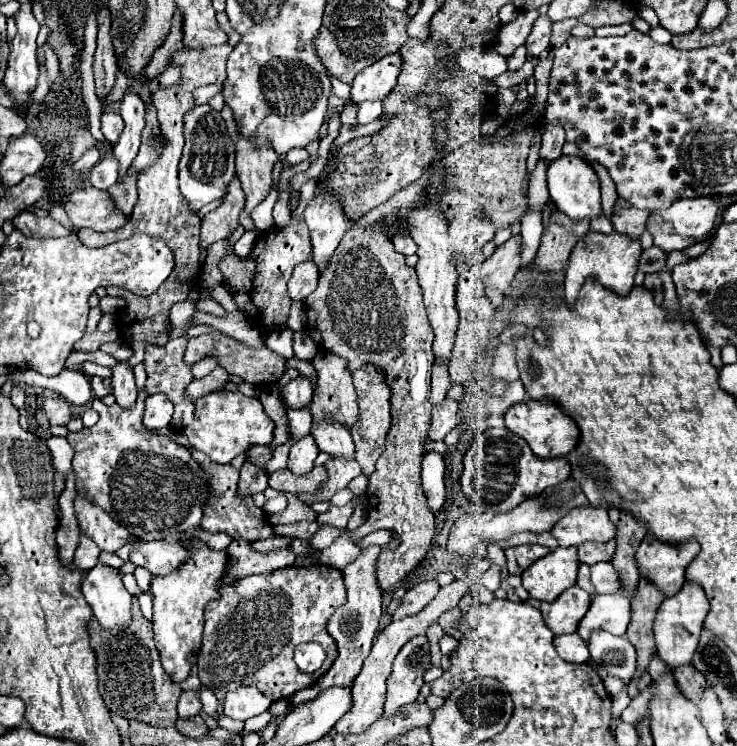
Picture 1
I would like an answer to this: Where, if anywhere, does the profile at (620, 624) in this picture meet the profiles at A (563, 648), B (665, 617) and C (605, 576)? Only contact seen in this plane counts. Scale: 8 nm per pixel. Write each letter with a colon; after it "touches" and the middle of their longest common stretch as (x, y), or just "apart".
A: touches (580, 636)
B: apart
C: touches (607, 593)

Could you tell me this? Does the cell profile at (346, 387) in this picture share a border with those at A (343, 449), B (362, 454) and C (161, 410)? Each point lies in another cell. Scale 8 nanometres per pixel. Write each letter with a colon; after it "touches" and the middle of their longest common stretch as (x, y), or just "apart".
A: touches (332, 418)
B: touches (356, 400)
C: apart

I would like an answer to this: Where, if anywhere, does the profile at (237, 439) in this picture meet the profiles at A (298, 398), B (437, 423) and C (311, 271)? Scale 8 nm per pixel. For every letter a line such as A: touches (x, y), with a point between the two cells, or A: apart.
A: apart
B: apart
C: apart

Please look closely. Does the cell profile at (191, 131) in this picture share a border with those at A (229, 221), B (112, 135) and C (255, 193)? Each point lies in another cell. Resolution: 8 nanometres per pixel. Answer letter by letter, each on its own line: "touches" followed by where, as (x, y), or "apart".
A: touches (228, 185)
B: apart
C: touches (234, 159)

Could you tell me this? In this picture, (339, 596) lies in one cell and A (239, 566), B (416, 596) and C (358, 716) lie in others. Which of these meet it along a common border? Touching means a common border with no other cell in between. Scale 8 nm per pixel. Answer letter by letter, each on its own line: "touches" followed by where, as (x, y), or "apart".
A: touches (257, 573)
B: apart
C: apart

